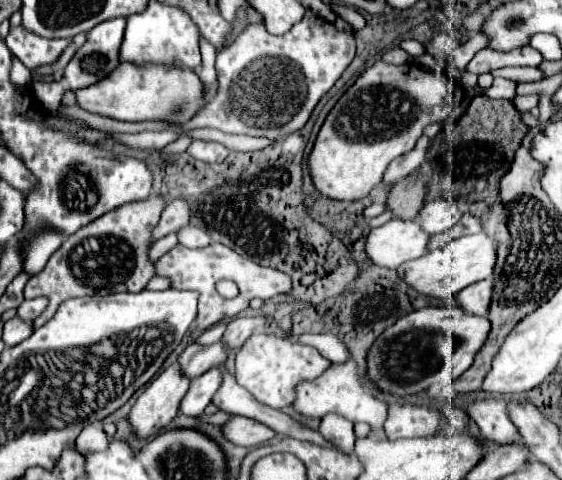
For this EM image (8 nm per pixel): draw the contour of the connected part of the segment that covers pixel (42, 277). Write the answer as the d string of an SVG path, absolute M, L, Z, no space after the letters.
M155 195L143 201L135 201L105 213L103 217L91 221L63 241L63 245L55 251L55 255L47 261L45 269L33 275L25 285L25 299L47 297L49 305L45 311L33 321L33 327L41 327L47 323L57 307L73 297L85 295L109 295L119 291L143 291L147 283L155 277L155 263L149 259L151 249L151 233L159 223L159 217L167 205L163 195Z

